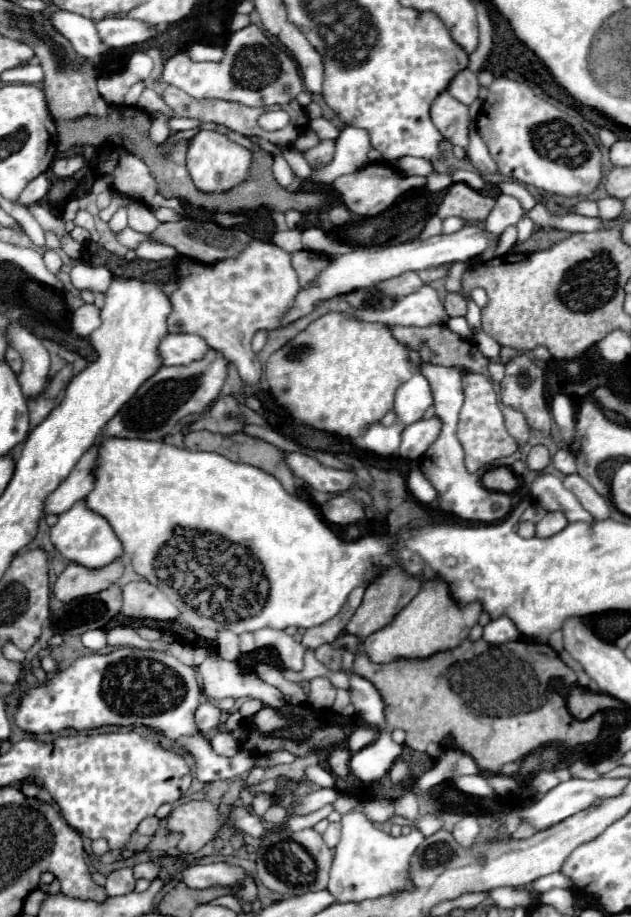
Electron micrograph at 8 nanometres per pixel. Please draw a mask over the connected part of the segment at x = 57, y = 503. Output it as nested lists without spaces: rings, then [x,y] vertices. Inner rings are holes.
[[[96,445],[84,453],[84,457],[76,463],[70,475],[54,489],[44,501],[44,515],[54,513],[60,515],[68,511],[76,501],[84,499],[86,493],[94,487],[94,465],[96,465]]]

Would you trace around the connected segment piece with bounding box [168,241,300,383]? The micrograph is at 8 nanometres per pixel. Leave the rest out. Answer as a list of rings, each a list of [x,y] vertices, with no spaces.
[[[254,241],[242,257],[220,261],[218,265],[202,265],[184,259],[180,263],[180,287],[170,295],[172,313],[168,317],[170,333],[194,333],[206,337],[214,351],[220,351],[236,365],[242,381],[258,383],[262,365],[250,347],[258,329],[280,329],[282,317],[294,305],[298,295],[298,277],[288,261],[288,253],[274,243]]]

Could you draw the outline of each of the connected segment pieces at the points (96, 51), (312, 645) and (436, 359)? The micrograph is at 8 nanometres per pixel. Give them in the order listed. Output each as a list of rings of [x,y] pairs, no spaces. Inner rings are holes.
[[[68,11],[52,13],[52,25],[74,45],[74,51],[94,63],[100,63],[110,49],[102,43],[96,31],[96,23]]]
[[[364,587],[360,589],[354,589],[354,593],[348,597],[346,605],[342,607],[342,611],[332,617],[330,621],[326,621],[324,625],[318,625],[318,627],[312,627],[312,629],[306,629],[304,633],[304,639],[302,639],[302,645],[306,649],[316,649],[324,643],[332,643],[340,631],[346,627],[346,623],[350,621],[350,617],[354,615],[354,611],[358,609],[358,605],[362,603],[362,595],[364,595]]]
[[[386,325],[392,335],[400,341],[418,349],[420,341],[426,341],[432,351],[432,363],[444,367],[456,367],[462,371],[488,375],[490,359],[480,353],[474,341],[466,341],[460,335],[452,333],[446,325],[428,325],[428,327],[402,327]]]

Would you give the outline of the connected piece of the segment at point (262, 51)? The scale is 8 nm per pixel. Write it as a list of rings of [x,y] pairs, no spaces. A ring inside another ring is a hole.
[[[248,25],[230,35],[220,63],[198,63],[186,57],[186,53],[176,53],[164,65],[162,81],[180,87],[196,99],[224,99],[248,107],[286,105],[302,93],[302,79],[296,61],[284,49],[278,49],[256,25]]]

